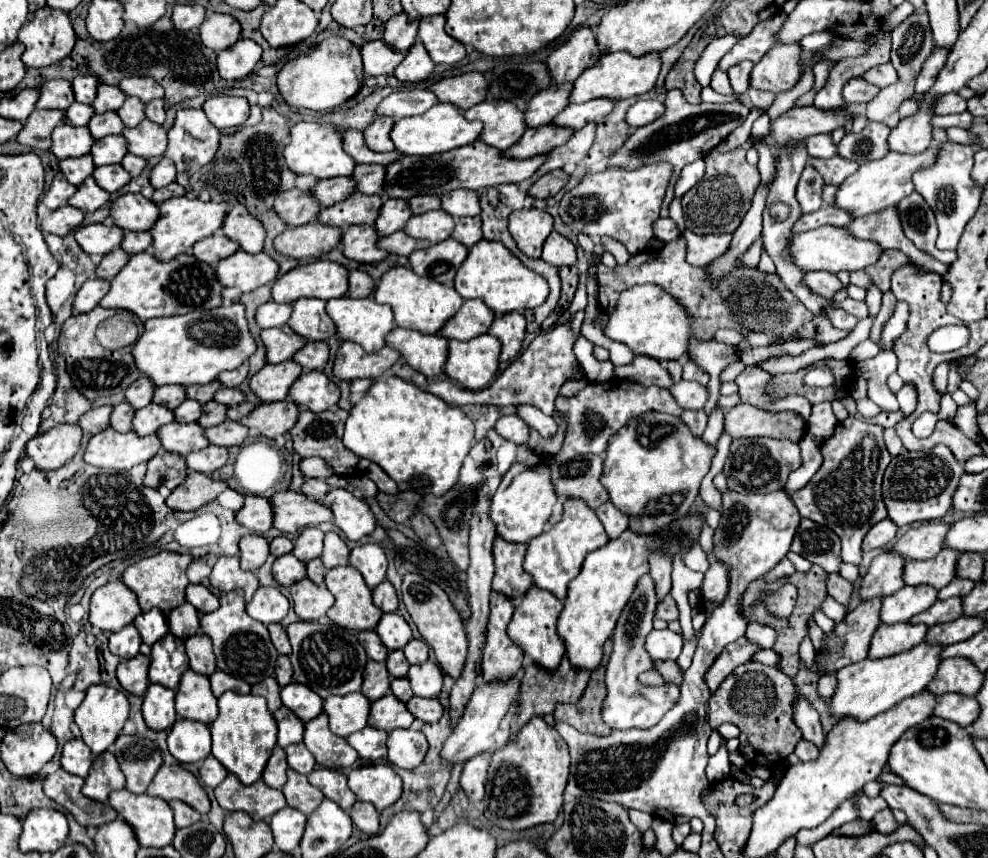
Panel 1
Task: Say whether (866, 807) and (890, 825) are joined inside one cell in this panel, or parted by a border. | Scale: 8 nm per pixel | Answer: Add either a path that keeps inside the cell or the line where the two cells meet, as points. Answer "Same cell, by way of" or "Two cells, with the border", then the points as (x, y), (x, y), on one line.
Two cells, with the border (872, 820), (873, 816), (875, 816), (877, 812), (880, 812), (881, 810), (884, 810), (888, 807)

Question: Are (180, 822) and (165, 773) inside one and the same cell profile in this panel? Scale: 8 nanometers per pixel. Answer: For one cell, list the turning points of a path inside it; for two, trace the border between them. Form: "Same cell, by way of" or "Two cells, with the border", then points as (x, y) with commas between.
Two cells, with the border (169, 803), (173, 800), (180, 800), (181, 802), (185, 802), (185, 804), (191, 806), (191, 808), (197, 810), (197, 812), (200, 812), (203, 816)

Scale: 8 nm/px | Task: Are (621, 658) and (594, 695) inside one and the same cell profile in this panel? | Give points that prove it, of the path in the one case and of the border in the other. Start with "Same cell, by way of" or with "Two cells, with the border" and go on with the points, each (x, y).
Two cells, with the border (610, 729), (610, 726), (603, 722), (601, 712), (603, 702), (606, 698), (606, 667), (609, 663), (609, 658), (613, 653), (614, 640), (612, 637)

